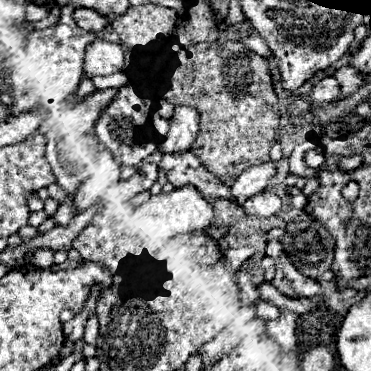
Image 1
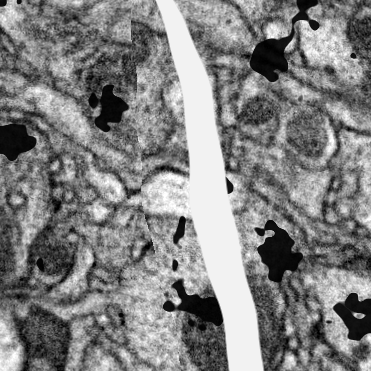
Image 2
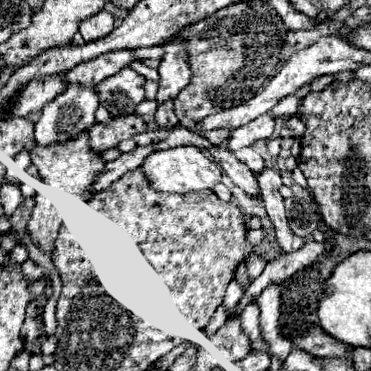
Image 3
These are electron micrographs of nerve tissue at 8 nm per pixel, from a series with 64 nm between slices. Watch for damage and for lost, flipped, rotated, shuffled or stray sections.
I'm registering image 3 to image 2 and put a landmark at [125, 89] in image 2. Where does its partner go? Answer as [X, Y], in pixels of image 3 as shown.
[242, 47]

